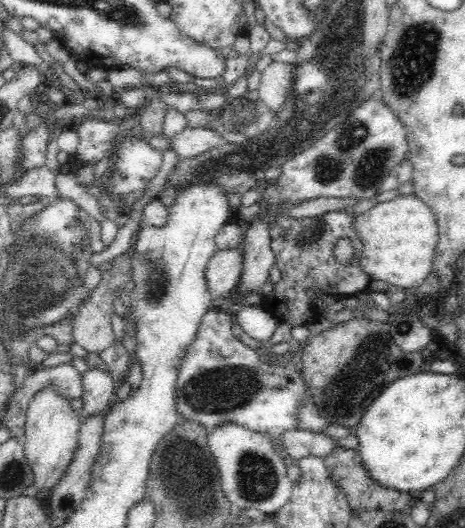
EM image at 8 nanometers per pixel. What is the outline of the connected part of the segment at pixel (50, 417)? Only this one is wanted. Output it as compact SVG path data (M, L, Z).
M47 384L27 404L25 422L26 439L22 441L24 453L31 465L34 484L39 492L53 488L73 460L73 452L78 446L78 432L82 419L71 407L70 399L56 394L56 390Z

